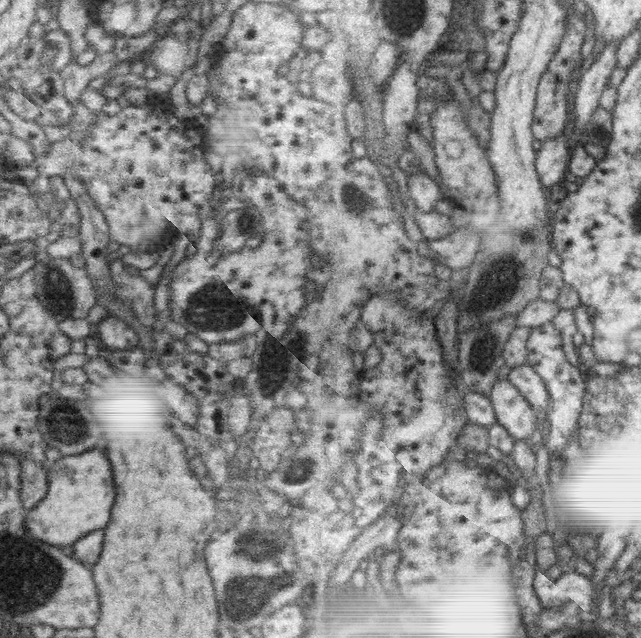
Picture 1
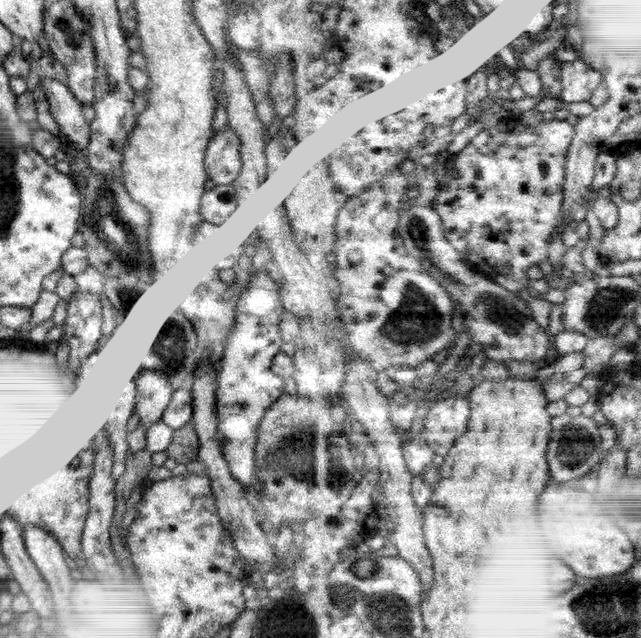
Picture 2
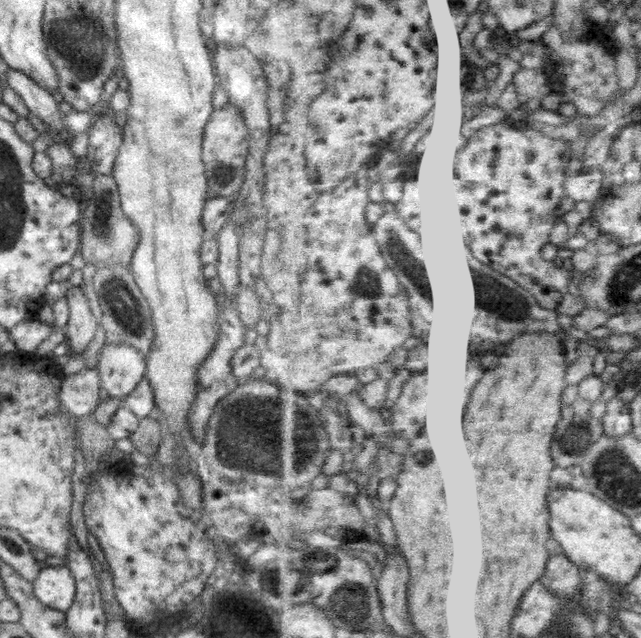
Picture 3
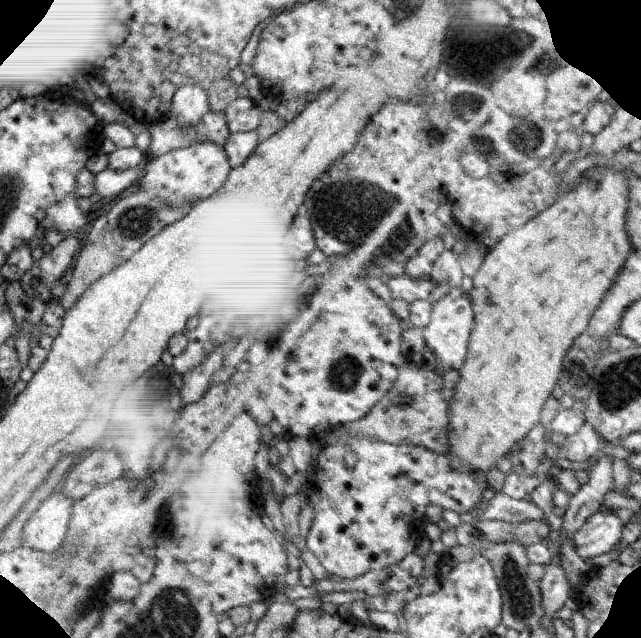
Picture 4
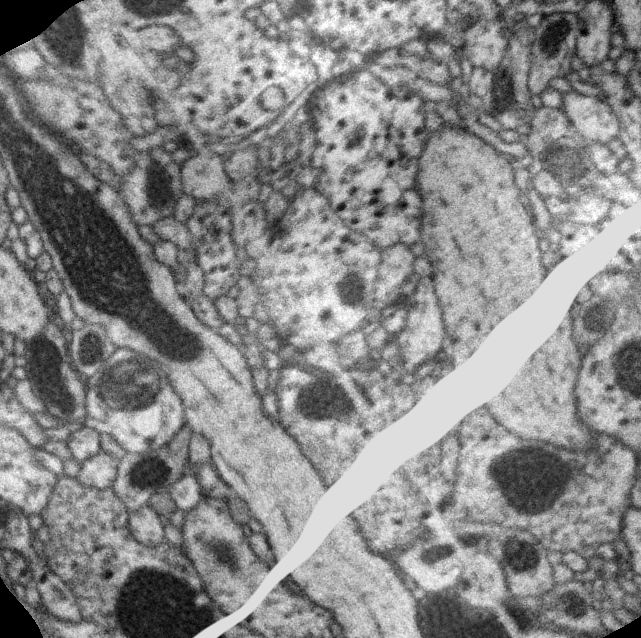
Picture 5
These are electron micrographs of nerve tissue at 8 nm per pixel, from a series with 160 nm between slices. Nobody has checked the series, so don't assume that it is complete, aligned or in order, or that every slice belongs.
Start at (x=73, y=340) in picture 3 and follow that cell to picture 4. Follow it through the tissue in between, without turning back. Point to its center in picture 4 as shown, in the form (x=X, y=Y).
(x=108, y=183)

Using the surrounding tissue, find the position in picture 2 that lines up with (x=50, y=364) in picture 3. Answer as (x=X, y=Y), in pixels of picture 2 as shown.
(x=48, y=347)

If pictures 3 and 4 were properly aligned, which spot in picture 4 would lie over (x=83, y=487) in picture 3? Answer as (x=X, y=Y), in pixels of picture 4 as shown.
(x=256, y=46)

